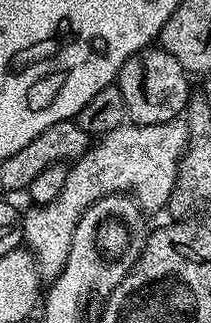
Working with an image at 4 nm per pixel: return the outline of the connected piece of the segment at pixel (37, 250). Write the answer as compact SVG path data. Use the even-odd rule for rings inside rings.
M183 118L158 125L137 125L128 121L93 142L88 152L67 168L66 183L58 197L44 206L33 206L33 211L23 212L23 242L36 258L41 280L51 281L59 277L82 213L102 197L131 192L143 206L145 203L148 207L167 208L176 189L180 159L187 145L188 125Z

